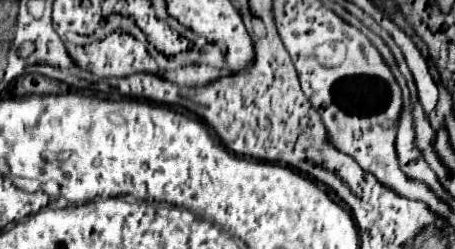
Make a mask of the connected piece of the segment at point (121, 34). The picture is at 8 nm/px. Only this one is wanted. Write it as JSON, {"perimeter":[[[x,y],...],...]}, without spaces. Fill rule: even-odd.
{"perimeter":[[[118,29],[114,33],[104,35],[98,41],[92,41],[92,46],[84,46],[75,48],[68,47],[68,52],[74,62],[81,68],[98,73],[100,77],[108,77],[108,75],[116,75],[116,77],[124,77],[136,71],[152,71],[158,73],[158,63],[156,59],[148,53],[146,43],[138,41],[130,31],[126,29]],[[79,54],[79,55],[76,55]]]}

